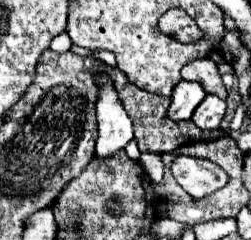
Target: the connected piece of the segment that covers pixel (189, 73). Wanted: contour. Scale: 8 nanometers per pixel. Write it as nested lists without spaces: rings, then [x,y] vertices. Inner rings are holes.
[[[211,58],[193,60],[191,64],[187,64],[181,70],[181,76],[183,76],[183,80],[199,82],[207,94],[215,94],[215,96],[219,96],[223,100],[227,98],[227,88],[225,88],[225,84],[221,80],[217,64]]]

